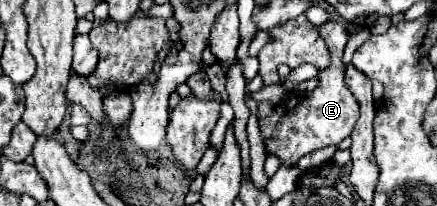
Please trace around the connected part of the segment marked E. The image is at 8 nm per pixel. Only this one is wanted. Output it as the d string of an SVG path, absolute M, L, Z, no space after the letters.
M324 22L318 26L320 36L326 40L326 46L330 46L332 64L330 68L322 70L318 74L318 86L312 90L312 94L294 96L294 100L300 100L294 108L290 108L286 102L274 106L272 114L258 120L260 134L266 146L266 154L274 154L280 158L280 164L292 166L296 164L304 154L310 154L314 150L326 148L326 146L338 146L344 138L350 136L352 126L356 124L358 114L358 102L352 96L350 88L344 82L344 64L342 64L342 50L348 42L348 30L338 22Z

